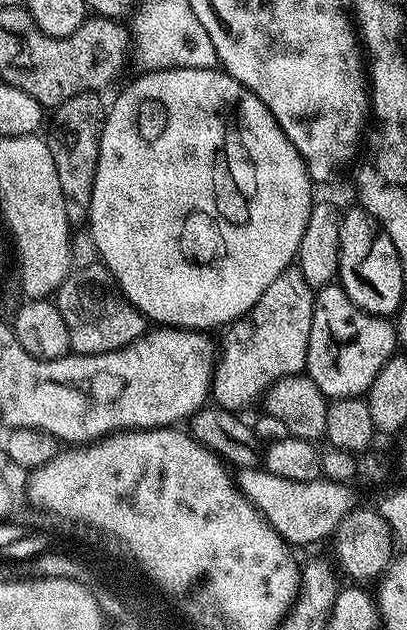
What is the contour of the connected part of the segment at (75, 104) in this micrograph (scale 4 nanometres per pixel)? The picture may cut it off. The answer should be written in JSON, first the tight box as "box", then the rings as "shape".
{"box":[47,91,107,225],"shape":[[[92,91],[79,93],[63,101],[63,105],[59,105],[52,112],[53,120],[50,123],[48,120],[47,123],[47,142],[51,149],[51,157],[55,157],[55,169],[59,173],[59,185],[63,189],[67,217],[73,225],[86,222],[91,205],[95,169],[99,165],[99,145],[107,114],[107,103],[101,98],[100,94]]]}

